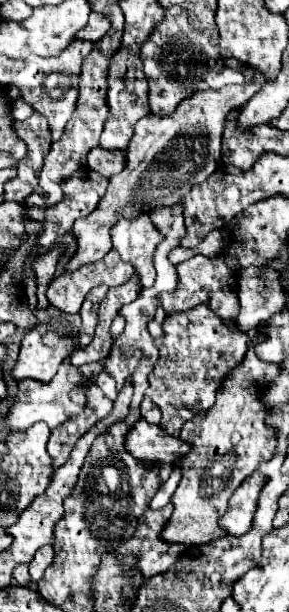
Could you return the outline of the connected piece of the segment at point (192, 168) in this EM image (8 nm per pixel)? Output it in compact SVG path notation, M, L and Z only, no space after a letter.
M261 73L253 75L251 83L229 85L219 91L199 91L177 105L169 117L145 115L135 125L135 133L125 151L125 169L109 179L109 189L97 209L73 223L77 253L65 265L65 273L73 273L81 265L99 261L111 251L111 227L123 219L135 219L157 207L177 205L183 195L197 183L203 183L215 169L221 157L221 137L231 111L241 109L265 83Z

